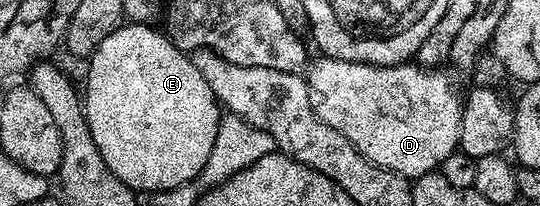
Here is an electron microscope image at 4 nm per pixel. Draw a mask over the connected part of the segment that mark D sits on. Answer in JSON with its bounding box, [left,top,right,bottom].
[307,55,463,179]

